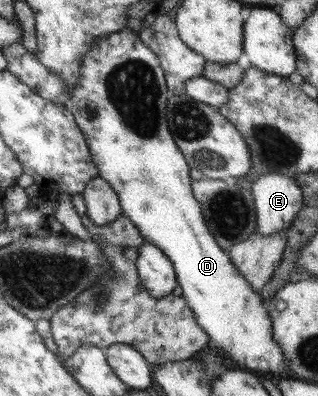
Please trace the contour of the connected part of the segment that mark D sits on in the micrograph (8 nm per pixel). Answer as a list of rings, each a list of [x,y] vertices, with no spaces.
[[[124,28],[97,38],[94,46],[84,54],[78,84],[71,91],[66,106],[84,133],[99,177],[106,180],[118,194],[121,214],[130,219],[146,242],[157,246],[172,262],[178,285],[182,288],[182,297],[193,310],[196,322],[208,334],[210,344],[234,360],[241,369],[288,374],[289,362],[271,334],[272,321],[265,307],[266,301],[250,287],[206,226],[200,203],[192,192],[191,167],[176,146],[167,125],[168,90],[158,55],[146,48],[138,33]]]

